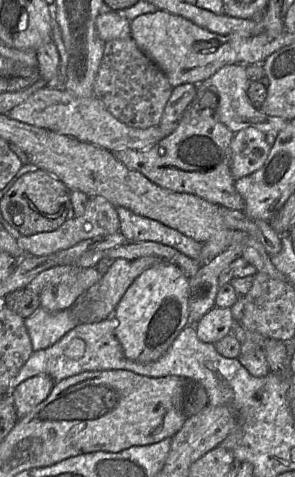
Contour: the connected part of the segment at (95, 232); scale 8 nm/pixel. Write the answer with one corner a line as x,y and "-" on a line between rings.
89,197
85,211
80,217
66,220
54,231
37,233
31,236
20,236
17,244
29,255
45,256
60,250
68,249
80,241
92,237
119,232
119,218
116,207
103,197

